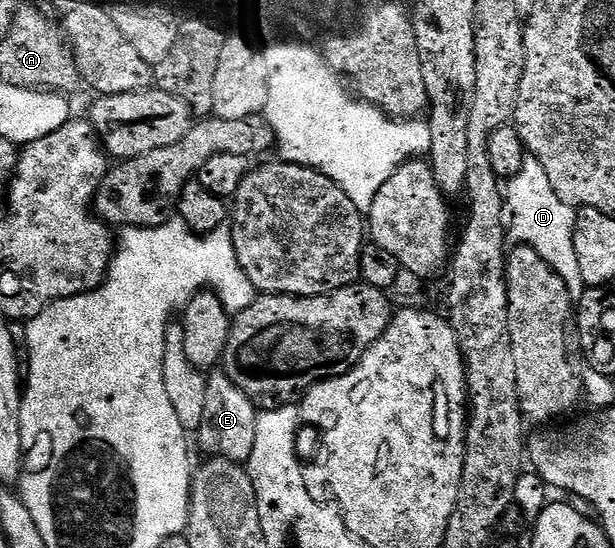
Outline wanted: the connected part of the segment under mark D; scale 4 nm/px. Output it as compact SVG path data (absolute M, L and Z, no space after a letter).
M528 155L522 163L522 169L515 177L510 178L505 185L504 206L507 214L508 240L514 245L532 246L535 251L553 269L561 279L565 280L566 289L570 292L572 300L577 301L582 297L587 286L581 277L581 265L577 258L576 243L573 235L576 234L577 211L571 205L565 204L557 196L557 191L553 190L553 185L549 182L549 175L545 172L545 167L533 156Z

